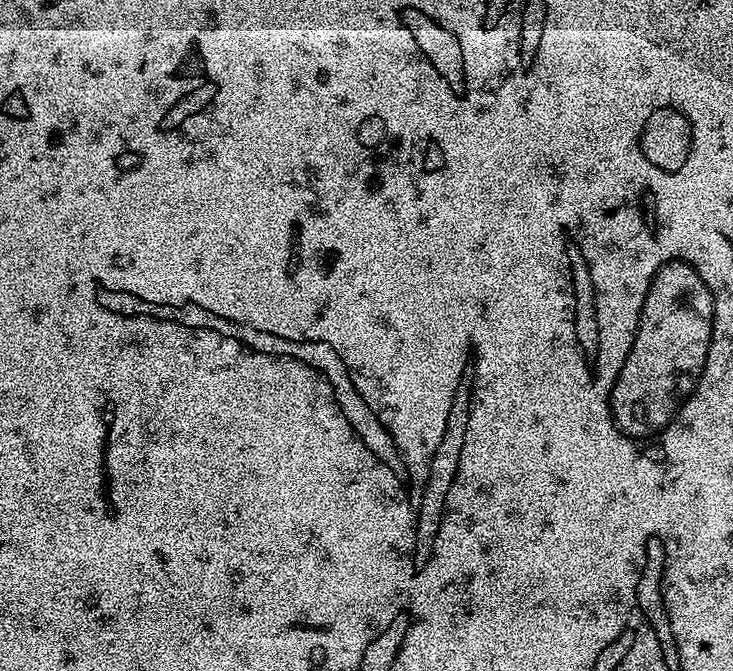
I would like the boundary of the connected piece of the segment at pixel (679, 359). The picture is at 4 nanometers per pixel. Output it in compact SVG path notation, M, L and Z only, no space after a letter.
M672 260L669 264L661 264L660 269L656 271L654 278L648 284L648 293L642 306L636 340L630 346L630 354L625 358L622 370L612 387L610 397L612 420L624 435L648 438L659 433L672 421L682 401L691 396L692 389L695 388L697 380L704 372L713 327L712 295L702 282L700 275L683 260Z

